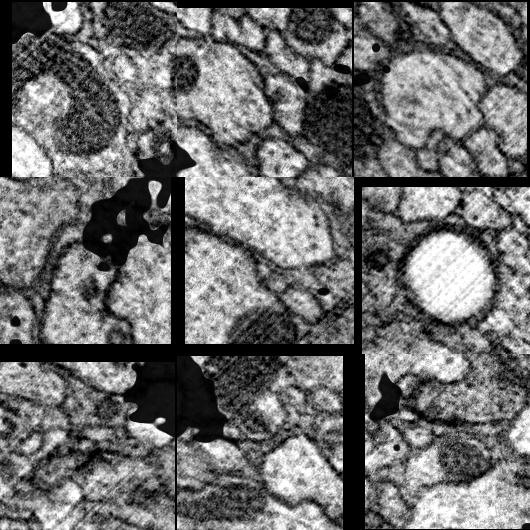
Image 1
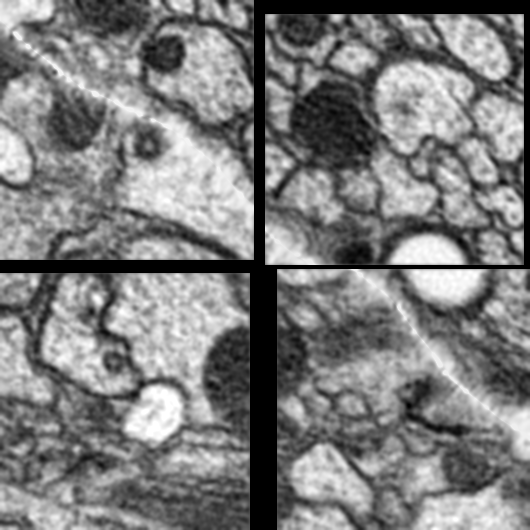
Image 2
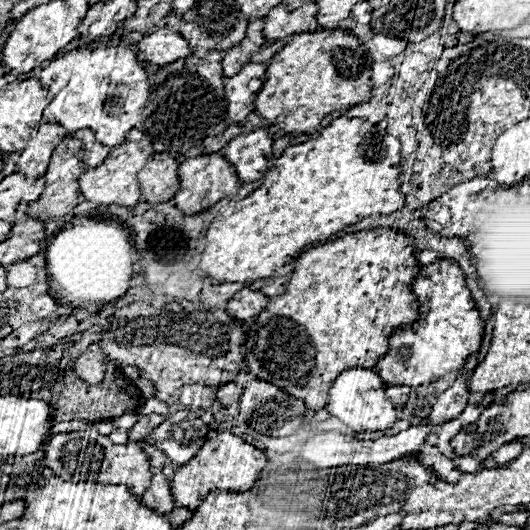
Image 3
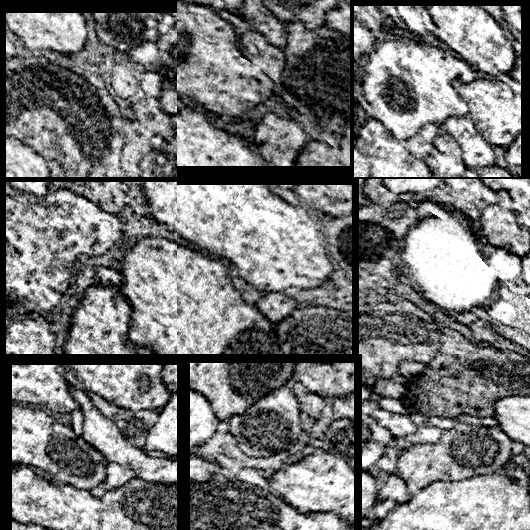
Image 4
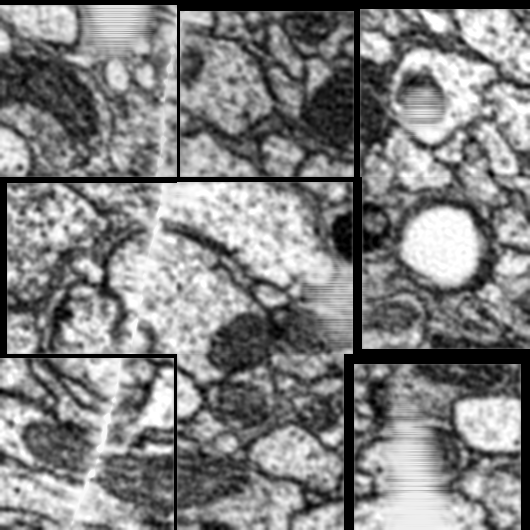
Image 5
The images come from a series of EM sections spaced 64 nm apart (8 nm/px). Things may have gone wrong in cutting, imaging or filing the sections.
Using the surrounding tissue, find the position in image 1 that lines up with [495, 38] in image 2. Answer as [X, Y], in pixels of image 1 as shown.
[504, 29]

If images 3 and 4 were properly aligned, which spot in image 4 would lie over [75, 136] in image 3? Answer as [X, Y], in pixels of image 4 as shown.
[436, 131]

